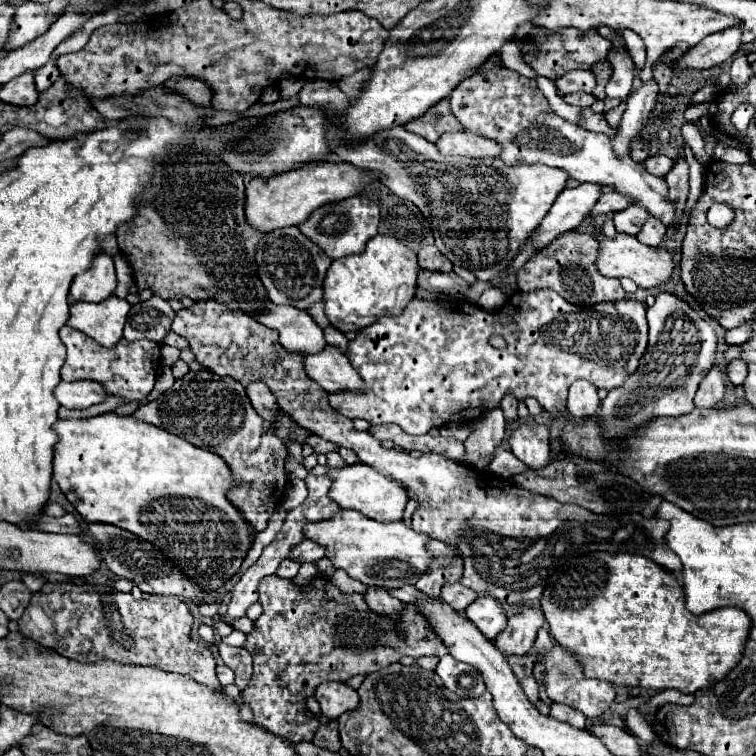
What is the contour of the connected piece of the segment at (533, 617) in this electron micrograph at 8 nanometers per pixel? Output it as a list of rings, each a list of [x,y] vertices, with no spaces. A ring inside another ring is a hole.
[[[522,605],[522,609],[508,619],[508,627],[496,637],[496,647],[502,653],[526,655],[532,649],[536,633],[544,623],[546,619],[540,607]]]

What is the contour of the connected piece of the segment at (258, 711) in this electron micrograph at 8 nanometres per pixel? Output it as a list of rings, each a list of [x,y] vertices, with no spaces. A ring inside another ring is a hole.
[[[268,575],[260,583],[260,601],[264,613],[258,621],[254,621],[254,629],[248,633],[244,643],[244,649],[248,649],[254,657],[254,675],[250,685],[242,691],[242,701],[252,709],[254,723],[290,743],[312,741],[318,729],[318,719],[308,719],[304,715],[304,701],[308,695],[314,695],[314,689],[320,685],[320,681],[346,681],[352,675],[368,675],[400,661],[404,655],[418,659],[424,655],[444,657],[448,653],[448,647],[442,643],[440,635],[430,627],[430,621],[414,603],[408,603],[396,619],[386,619],[380,613],[374,613],[360,593],[346,595],[336,587],[336,583],[322,579],[320,575],[306,585],[296,585],[292,579]]]

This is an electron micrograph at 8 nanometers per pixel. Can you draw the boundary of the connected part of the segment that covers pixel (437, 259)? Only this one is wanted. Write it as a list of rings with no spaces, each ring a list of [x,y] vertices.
[[[426,245],[418,251],[418,265],[420,269],[426,271],[442,271],[442,273],[452,271],[452,263],[436,249],[436,245]]]

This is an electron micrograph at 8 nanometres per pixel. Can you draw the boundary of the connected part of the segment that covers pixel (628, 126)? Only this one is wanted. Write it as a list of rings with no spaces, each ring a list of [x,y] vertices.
[[[652,77],[650,81],[644,81],[638,89],[634,89],[626,97],[626,111],[616,129],[616,135],[610,139],[612,149],[618,157],[630,155],[630,145],[640,135],[642,127],[646,125],[656,101],[658,101],[658,95],[660,95],[658,83]]]

